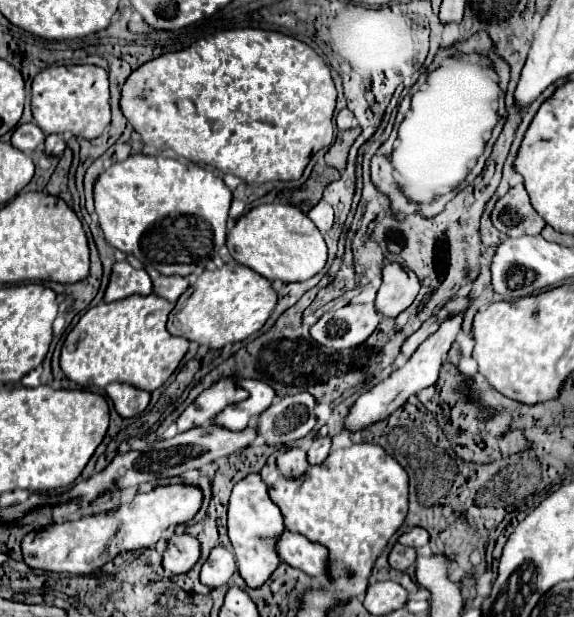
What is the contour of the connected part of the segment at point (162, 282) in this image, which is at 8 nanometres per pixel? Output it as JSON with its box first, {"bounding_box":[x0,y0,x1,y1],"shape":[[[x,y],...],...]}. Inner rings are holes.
{"bounding_box":[153,275,189,303],"shape":[[[173,275],[173,277],[159,277],[155,283],[153,283],[153,293],[157,297],[163,297],[171,303],[175,303],[179,299],[179,295],[189,287],[189,281],[185,277],[179,277],[179,275]]]}

